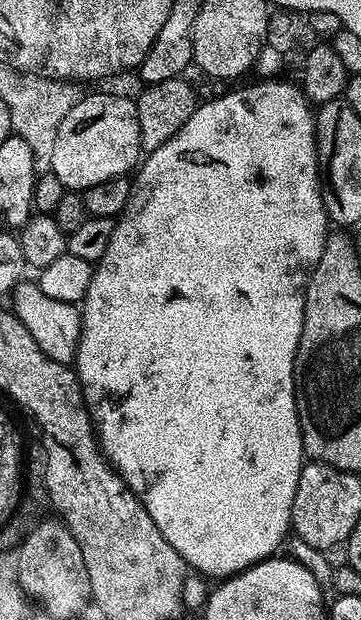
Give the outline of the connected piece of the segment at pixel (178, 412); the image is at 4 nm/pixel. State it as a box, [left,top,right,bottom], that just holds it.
[73,79,329,579]

